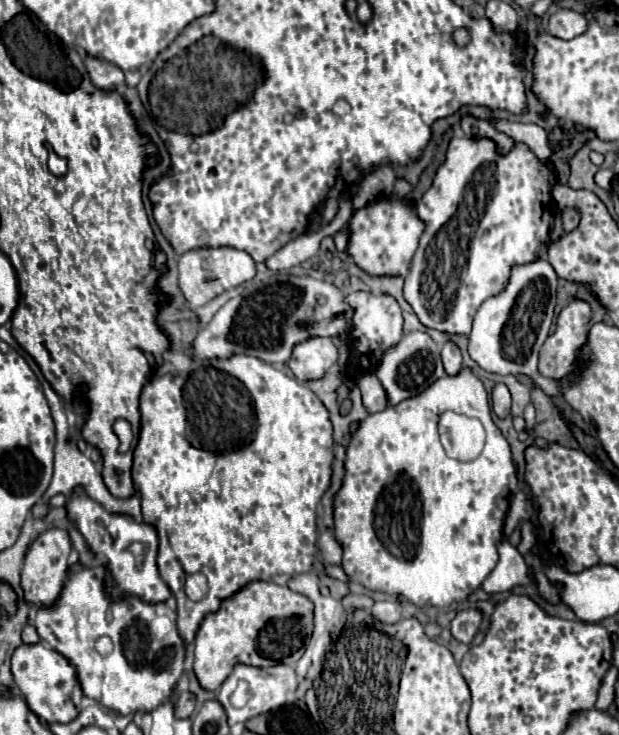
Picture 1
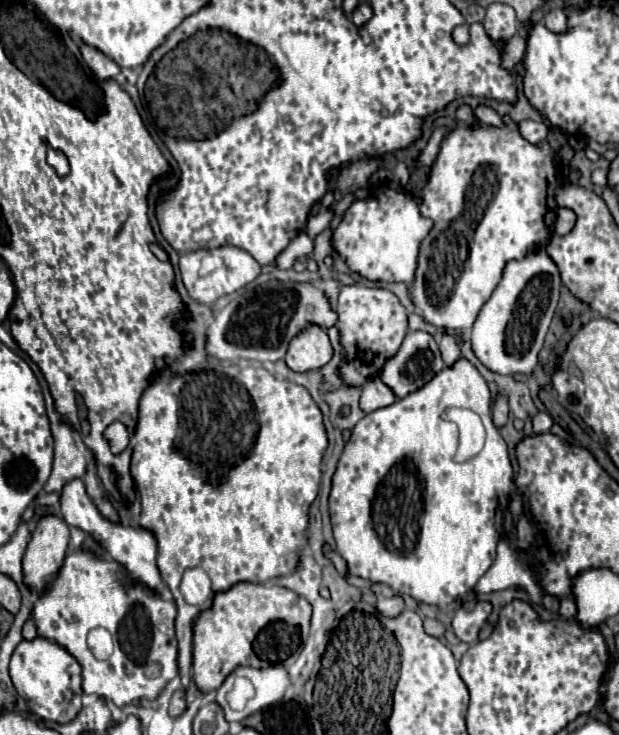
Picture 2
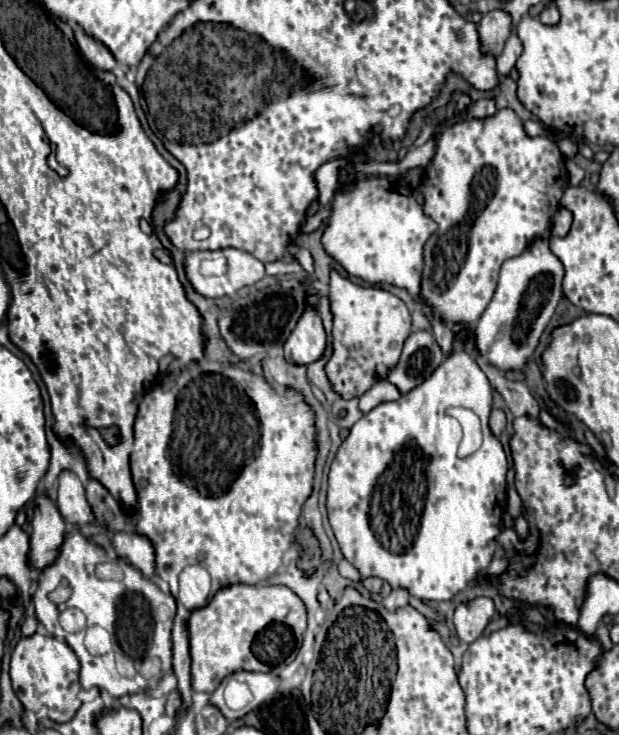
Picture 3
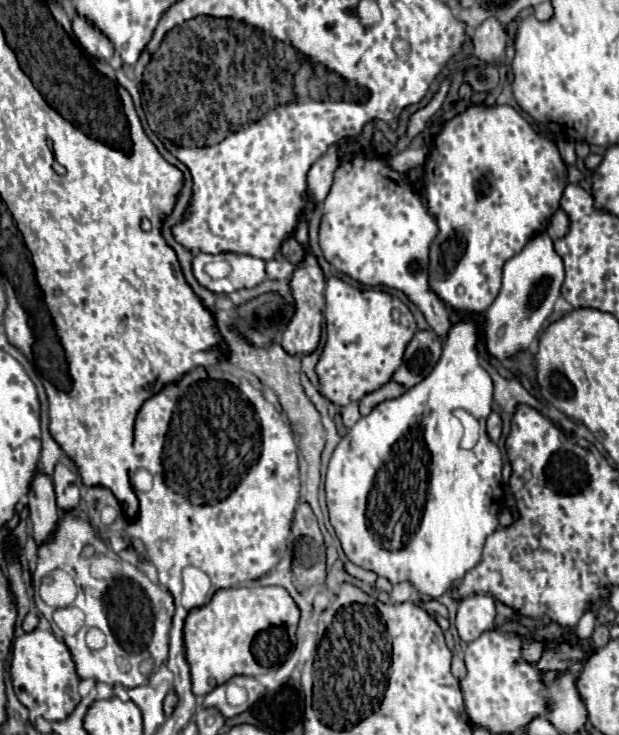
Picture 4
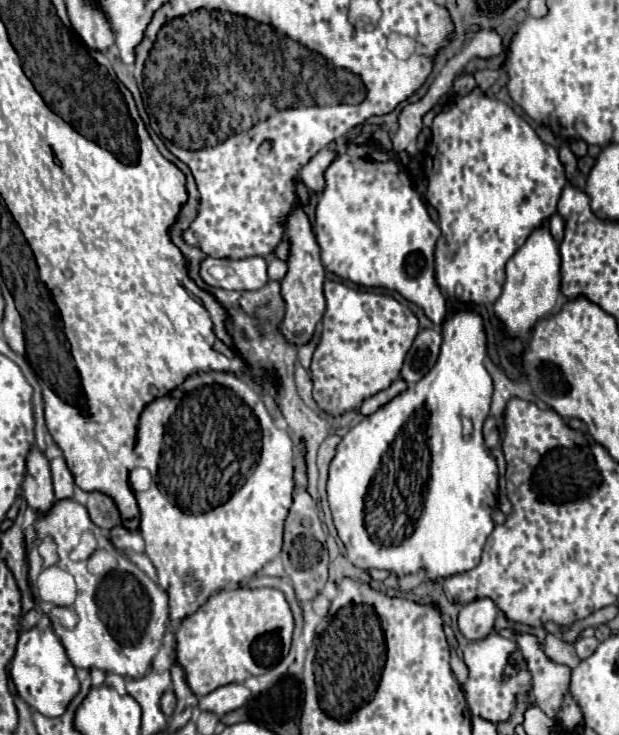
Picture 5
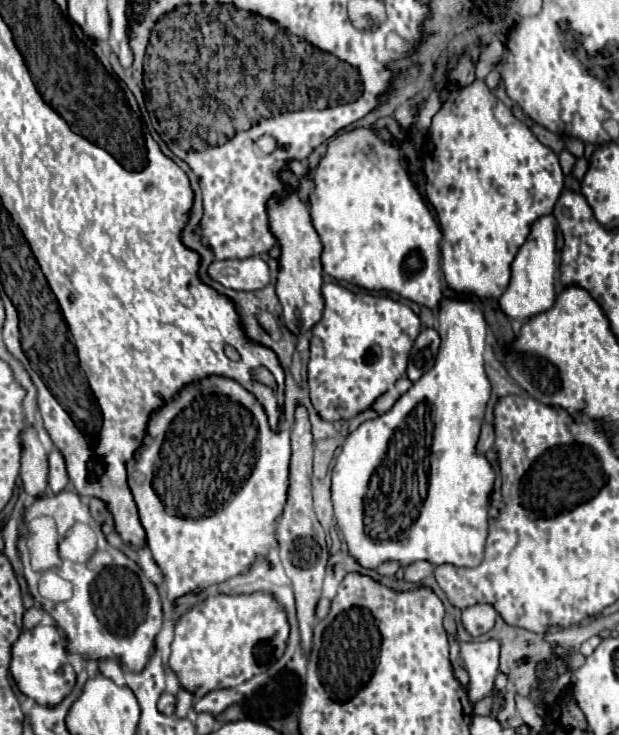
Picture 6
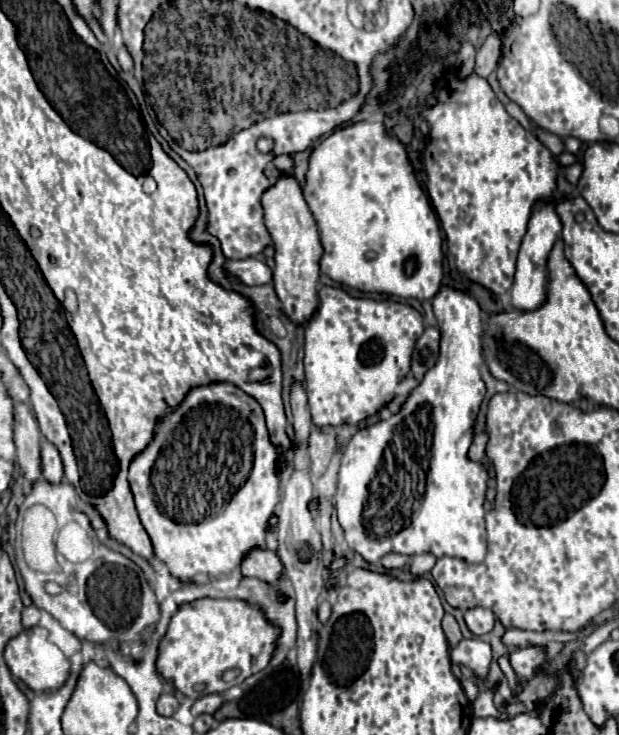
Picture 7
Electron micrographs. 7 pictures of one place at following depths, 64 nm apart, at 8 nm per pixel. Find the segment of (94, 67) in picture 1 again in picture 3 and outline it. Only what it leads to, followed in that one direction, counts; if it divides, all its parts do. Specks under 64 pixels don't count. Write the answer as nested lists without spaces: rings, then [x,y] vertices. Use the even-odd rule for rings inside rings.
[[[74,28],[74,36],[76,36],[80,52],[92,66],[96,66],[98,70],[104,70],[104,72],[112,72],[116,68],[114,56],[102,44],[96,44],[96,40],[88,40],[88,36],[84,36],[84,32],[80,32],[80,28]]]

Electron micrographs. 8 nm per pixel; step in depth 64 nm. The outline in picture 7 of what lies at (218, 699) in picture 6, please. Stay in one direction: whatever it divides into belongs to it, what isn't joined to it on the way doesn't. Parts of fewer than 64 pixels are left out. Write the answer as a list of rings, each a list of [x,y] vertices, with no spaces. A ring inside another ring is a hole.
[[[208,694],[208,696],[202,696],[194,702],[192,706],[192,714],[198,716],[198,714],[214,714],[222,704],[226,702],[226,698],[222,694]]]

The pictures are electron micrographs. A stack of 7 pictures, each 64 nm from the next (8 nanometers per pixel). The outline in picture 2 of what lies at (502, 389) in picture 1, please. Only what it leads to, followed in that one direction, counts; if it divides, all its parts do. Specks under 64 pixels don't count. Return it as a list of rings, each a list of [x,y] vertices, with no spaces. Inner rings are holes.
[[[498,394],[498,396],[496,396],[492,416],[494,416],[494,424],[496,424],[498,428],[506,424],[506,420],[508,420],[508,396],[506,396],[506,394]]]

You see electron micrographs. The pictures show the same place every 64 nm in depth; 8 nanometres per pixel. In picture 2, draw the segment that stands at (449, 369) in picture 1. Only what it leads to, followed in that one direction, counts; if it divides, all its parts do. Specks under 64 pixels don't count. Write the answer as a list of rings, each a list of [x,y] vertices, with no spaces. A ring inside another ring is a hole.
[[[444,334],[444,336],[442,336],[440,352],[442,352],[442,360],[444,360],[444,364],[446,364],[448,368],[454,366],[454,362],[460,358],[460,348],[458,348],[458,344],[456,344],[456,340],[454,340],[452,334]]]

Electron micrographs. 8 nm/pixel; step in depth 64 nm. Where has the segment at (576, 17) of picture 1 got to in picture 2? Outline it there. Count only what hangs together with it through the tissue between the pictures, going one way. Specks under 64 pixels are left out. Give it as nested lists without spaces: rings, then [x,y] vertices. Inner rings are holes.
[[[550,10],[546,16],[544,16],[544,24],[548,30],[556,32],[556,34],[566,34],[570,28],[568,28],[568,12],[564,10]]]

